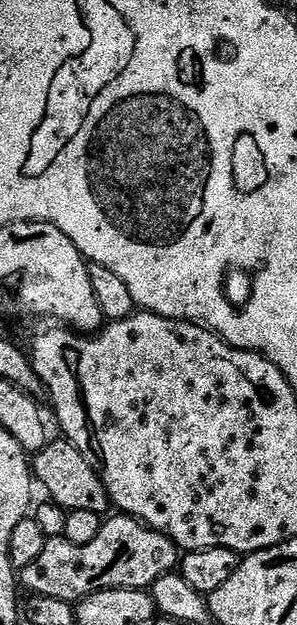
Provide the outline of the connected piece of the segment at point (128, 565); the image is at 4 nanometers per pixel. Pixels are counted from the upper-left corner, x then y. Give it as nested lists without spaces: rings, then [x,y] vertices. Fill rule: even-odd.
[[[109,516],[104,519],[99,528],[99,536],[95,536],[95,540],[91,540],[91,544],[71,544],[66,540],[66,538],[46,538],[45,543],[43,544],[43,552],[38,558],[33,561],[31,564],[27,564],[25,570],[20,571],[19,582],[22,587],[25,586],[30,591],[30,595],[47,598],[54,597],[55,600],[67,601],[72,604],[79,603],[83,601],[87,596],[91,596],[95,592],[103,592],[104,590],[110,590],[111,588],[127,588],[128,590],[149,590],[150,587],[153,587],[155,582],[160,578],[164,577],[165,574],[172,574],[178,569],[179,566],[179,547],[176,546],[174,542],[171,541],[167,536],[163,536],[158,530],[153,530],[150,526],[144,526],[142,522],[137,521],[135,518],[128,516]]]

